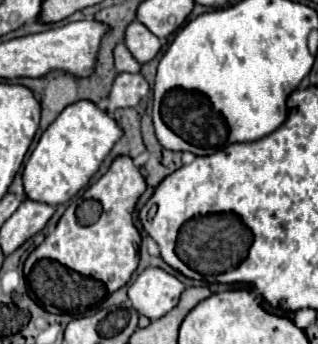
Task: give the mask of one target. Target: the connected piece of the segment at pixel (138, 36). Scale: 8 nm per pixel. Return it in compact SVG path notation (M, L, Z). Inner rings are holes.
M134 21L126 27L124 43L138 63L152 61L160 51L160 39L154 37L142 23Z

